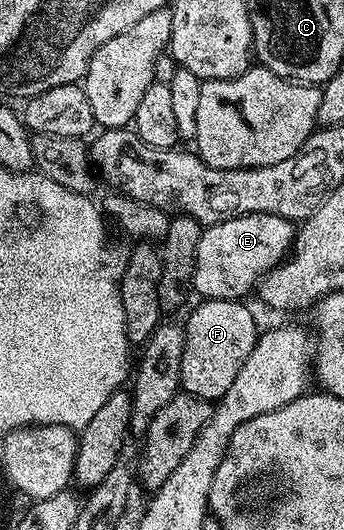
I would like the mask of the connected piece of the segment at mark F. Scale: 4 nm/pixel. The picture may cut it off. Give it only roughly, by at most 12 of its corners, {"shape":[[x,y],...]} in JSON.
{"shape":[[205,300],[183,321],[180,387],[215,402],[254,350],[247,303]]}

